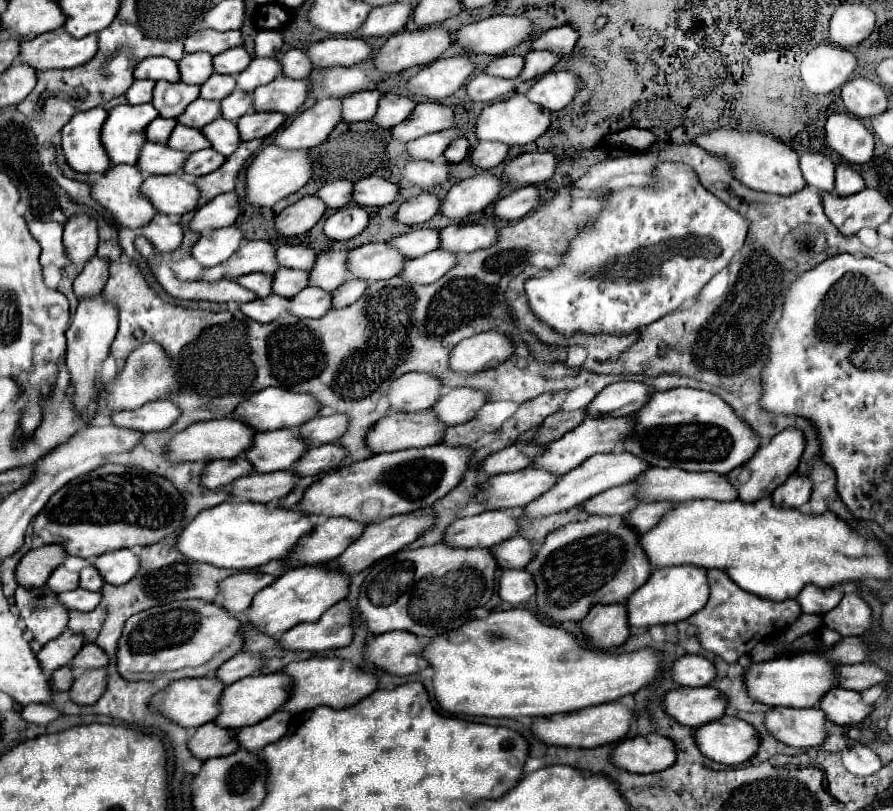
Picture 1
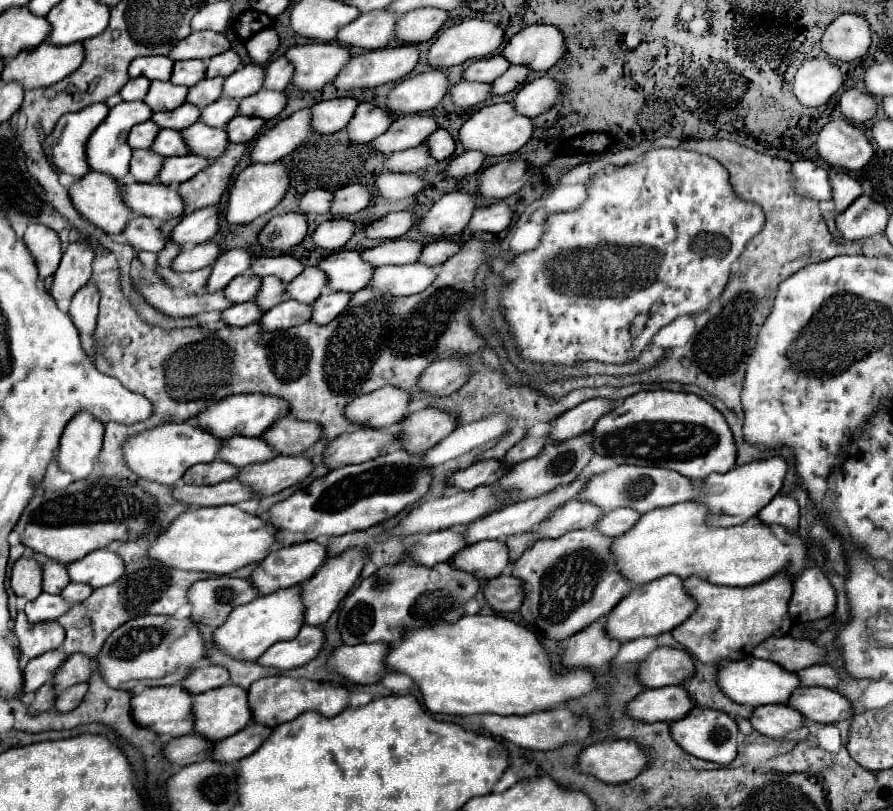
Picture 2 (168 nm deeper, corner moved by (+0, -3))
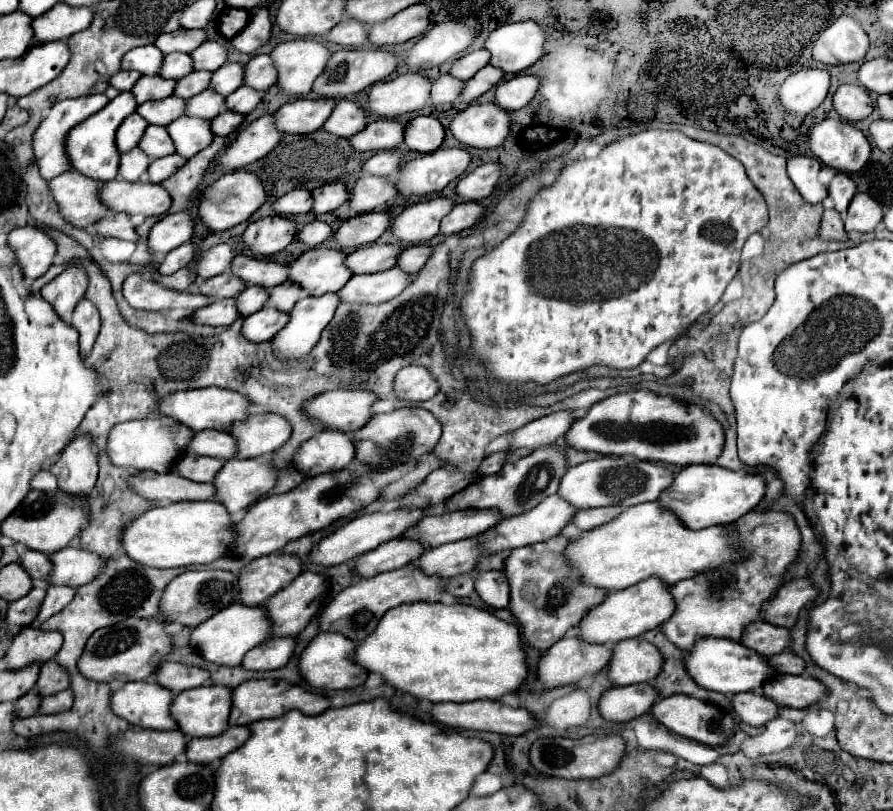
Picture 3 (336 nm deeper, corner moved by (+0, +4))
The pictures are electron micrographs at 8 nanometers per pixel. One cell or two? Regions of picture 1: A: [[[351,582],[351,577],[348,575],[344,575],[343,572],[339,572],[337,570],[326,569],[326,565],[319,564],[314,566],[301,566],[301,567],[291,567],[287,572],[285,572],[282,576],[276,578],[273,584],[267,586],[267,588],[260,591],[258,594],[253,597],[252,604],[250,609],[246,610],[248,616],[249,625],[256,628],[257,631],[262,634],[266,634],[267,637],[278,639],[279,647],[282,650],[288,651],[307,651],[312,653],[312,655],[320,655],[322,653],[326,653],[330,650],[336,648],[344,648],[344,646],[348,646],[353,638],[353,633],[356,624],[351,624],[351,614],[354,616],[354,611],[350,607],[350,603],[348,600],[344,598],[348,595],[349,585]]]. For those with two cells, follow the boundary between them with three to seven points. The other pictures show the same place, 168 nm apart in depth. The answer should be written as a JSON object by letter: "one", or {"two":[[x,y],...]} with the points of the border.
{"A":{"two":[[343,599],[331,605],[314,621],[298,623],[287,629],[277,638]]}}

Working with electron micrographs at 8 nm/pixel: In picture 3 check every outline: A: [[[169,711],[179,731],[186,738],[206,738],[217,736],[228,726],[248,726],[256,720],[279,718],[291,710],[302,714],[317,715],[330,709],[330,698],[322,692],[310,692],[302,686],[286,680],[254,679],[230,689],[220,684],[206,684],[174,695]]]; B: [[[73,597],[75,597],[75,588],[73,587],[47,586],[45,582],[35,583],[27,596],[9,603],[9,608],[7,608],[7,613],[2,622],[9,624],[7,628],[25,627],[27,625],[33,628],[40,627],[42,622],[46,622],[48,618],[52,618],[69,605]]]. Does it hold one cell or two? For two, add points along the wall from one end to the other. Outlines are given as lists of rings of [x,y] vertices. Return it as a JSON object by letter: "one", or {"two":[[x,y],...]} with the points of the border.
{"A":{"two":[[232,689],[230,691],[230,709],[227,715],[228,725]]},"B":{"two":[[47,586],[37,613],[27,624]]}}

